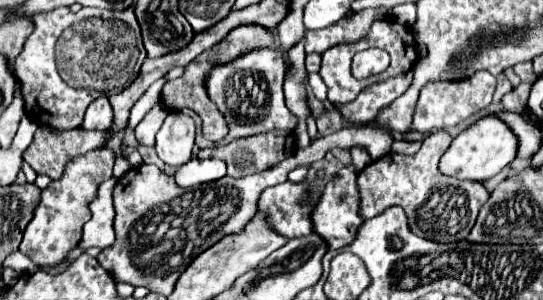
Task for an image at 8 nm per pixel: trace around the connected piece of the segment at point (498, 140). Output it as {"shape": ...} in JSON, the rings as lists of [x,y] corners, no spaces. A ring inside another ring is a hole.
{"shape":[[[485,116],[465,128],[447,148],[447,152],[441,156],[439,172],[451,178],[459,180],[471,180],[471,182],[485,182],[499,174],[505,166],[509,166],[515,160],[517,154],[517,138],[515,134],[495,116]]]}

